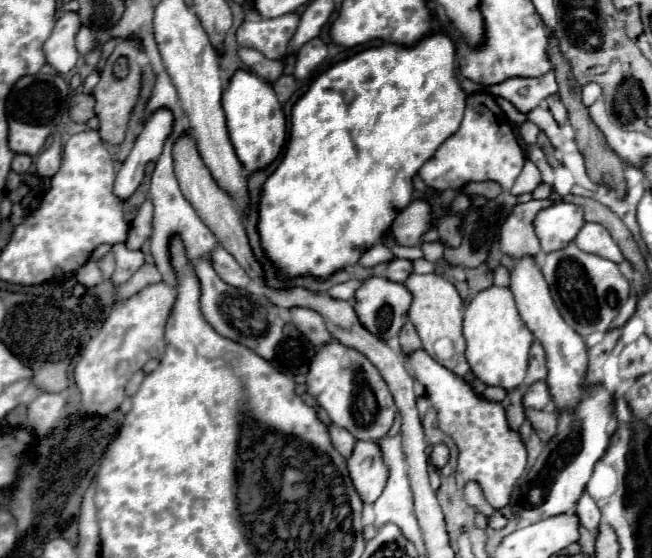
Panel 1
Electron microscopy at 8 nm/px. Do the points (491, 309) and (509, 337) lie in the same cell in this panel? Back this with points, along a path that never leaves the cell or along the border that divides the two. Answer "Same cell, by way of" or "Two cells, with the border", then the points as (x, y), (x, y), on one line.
Same cell, by way of (499, 323)

